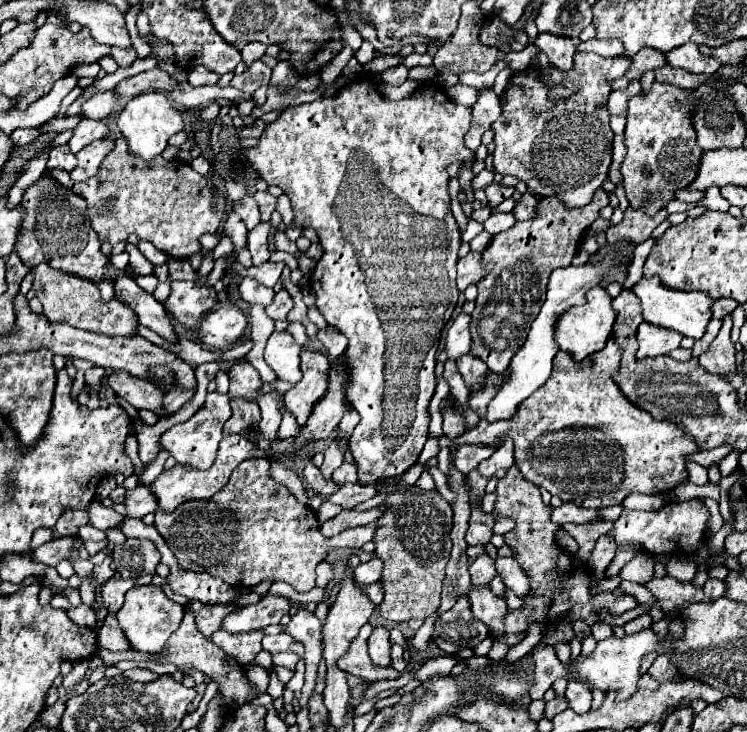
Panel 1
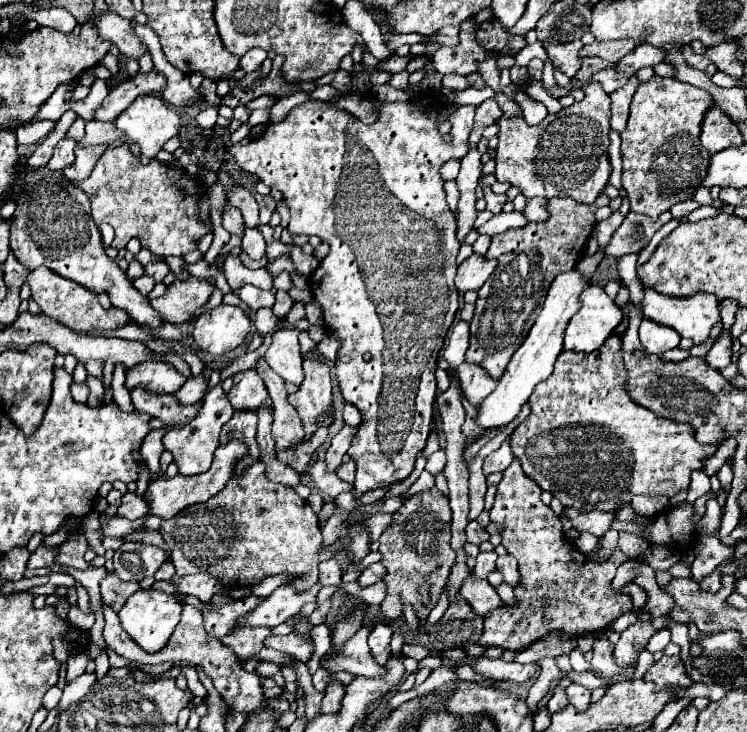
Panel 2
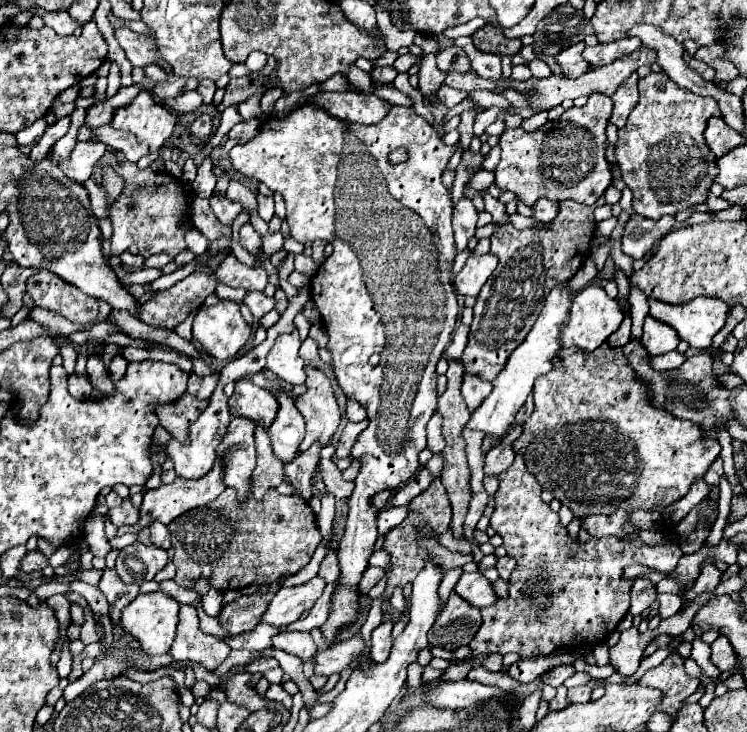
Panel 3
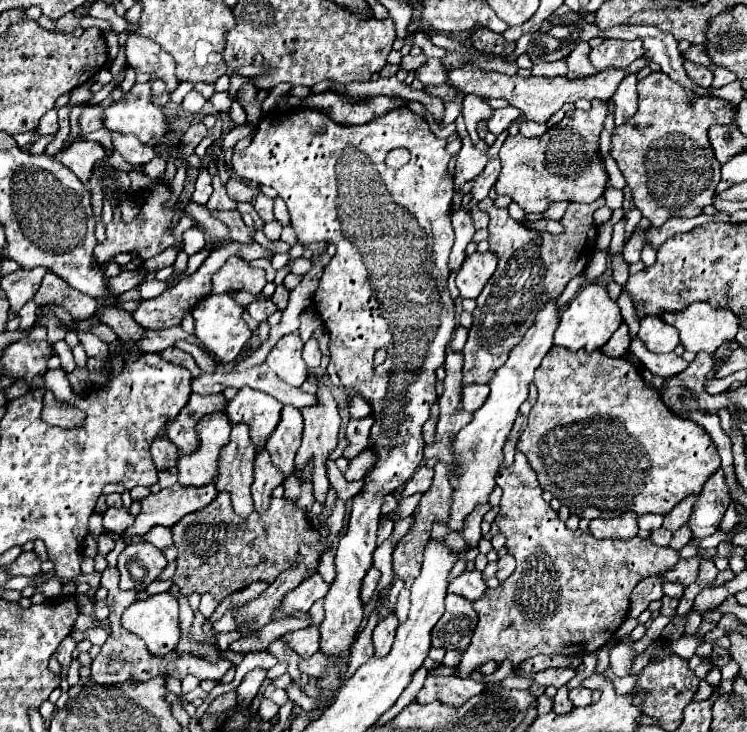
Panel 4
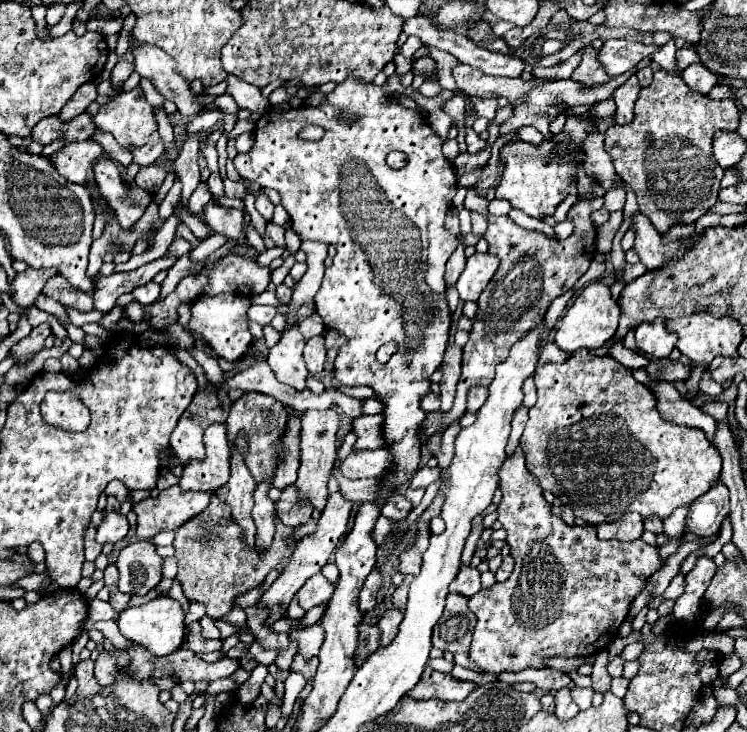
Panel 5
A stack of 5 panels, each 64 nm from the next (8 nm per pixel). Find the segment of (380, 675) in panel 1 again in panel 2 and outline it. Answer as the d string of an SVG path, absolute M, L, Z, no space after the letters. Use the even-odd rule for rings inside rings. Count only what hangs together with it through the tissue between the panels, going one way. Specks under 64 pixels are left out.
M362 626L356 636L352 636L344 648L338 652L328 652L328 656L322 656L322 664L328 668L328 672L350 672L354 676L372 678L383 675L385 667L376 664L371 656L370 648L366 644L370 634L370 628Z

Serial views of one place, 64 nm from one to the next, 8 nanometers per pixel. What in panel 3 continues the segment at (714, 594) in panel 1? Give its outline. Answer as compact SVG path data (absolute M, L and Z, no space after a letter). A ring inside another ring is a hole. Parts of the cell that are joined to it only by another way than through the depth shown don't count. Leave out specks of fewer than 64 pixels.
M704 564L700 576L686 594L686 602L691 602L698 594L712 592L720 584L720 570L714 564Z

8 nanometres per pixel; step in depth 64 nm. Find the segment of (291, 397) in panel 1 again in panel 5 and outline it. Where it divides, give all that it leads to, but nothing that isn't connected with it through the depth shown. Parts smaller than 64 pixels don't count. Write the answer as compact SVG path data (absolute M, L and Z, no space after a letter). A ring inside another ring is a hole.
M328 408L324 412L306 410L302 412L302 442L300 442L300 468L296 486L302 498L308 498L316 510L322 510L328 498L328 478L336 460L336 432L338 432L338 412Z

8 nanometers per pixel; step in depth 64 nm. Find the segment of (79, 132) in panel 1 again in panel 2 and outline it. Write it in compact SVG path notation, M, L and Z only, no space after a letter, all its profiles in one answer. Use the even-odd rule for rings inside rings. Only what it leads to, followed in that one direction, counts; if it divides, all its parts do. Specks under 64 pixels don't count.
M90 120L86 122L86 132L84 138L76 142L78 148L92 146L92 144L120 144L120 142L130 142L118 128L114 128L112 122L100 122L100 120Z

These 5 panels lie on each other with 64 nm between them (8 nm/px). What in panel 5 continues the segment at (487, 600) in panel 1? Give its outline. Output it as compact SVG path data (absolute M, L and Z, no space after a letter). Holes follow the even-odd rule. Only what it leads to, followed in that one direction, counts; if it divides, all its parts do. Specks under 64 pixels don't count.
M462 566L456 580L452 580L452 584L450 584L450 592L464 594L466 598L472 598L480 590L482 590L480 572L476 568L472 568L472 566Z

